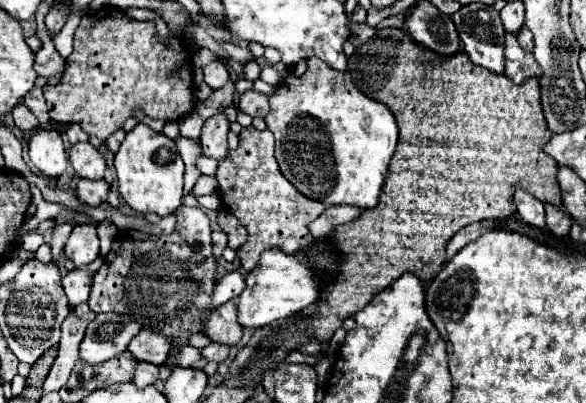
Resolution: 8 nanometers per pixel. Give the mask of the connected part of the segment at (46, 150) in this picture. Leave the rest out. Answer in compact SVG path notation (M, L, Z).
M36 130L28 140L28 152L32 164L46 176L60 176L68 166L68 154L56 130Z

